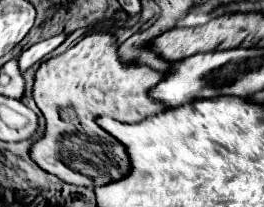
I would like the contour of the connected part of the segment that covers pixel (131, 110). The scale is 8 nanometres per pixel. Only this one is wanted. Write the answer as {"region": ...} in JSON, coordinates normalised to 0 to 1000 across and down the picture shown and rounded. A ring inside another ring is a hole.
{"region":[[[360,150],[261,246],[178,285],[133,362],[125,469],[178,575],[178,643],[125,691],[125,768],[148,807],[170,807],[170,826],[277,894],[383,903],[481,855],[496,826],[481,720],[367,604],[375,565],[405,556],[451,594],[527,594],[564,556],[640,527],[617,488],[564,459],[564,440],[625,382],[625,353],[511,295],[458,304],[451,217],[436,217],[428,188],[436,169],[420,150]],[[231,527],[269,527],[284,565],[254,585],[231,575]]]}

